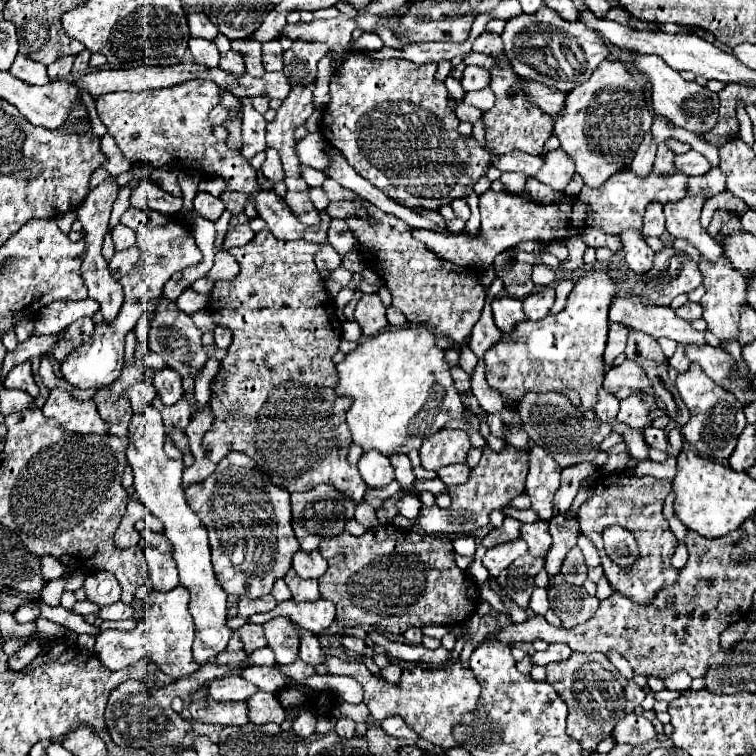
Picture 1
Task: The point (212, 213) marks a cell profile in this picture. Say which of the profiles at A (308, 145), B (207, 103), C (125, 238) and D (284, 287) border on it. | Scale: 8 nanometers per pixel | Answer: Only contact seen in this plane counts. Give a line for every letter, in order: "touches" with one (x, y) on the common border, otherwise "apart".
A: apart
B: touches (222, 202)
C: apart
D: apart

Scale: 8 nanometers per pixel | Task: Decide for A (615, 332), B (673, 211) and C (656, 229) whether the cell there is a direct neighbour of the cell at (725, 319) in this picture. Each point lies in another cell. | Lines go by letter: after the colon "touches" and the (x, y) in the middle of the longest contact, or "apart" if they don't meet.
A: apart
B: touches (711, 260)
C: apart

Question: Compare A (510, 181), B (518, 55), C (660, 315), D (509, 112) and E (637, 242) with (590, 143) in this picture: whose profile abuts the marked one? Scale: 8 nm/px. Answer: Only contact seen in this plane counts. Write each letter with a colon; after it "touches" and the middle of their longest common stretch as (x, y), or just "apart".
A: apart
B: touches (587, 79)
C: apart
D: touches (552, 126)
E: apart

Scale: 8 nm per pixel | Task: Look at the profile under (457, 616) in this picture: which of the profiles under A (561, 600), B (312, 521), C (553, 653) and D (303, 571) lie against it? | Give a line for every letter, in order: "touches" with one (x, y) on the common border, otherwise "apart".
A: apart
B: touches (329, 537)
C: apart
D: touches (325, 560)

